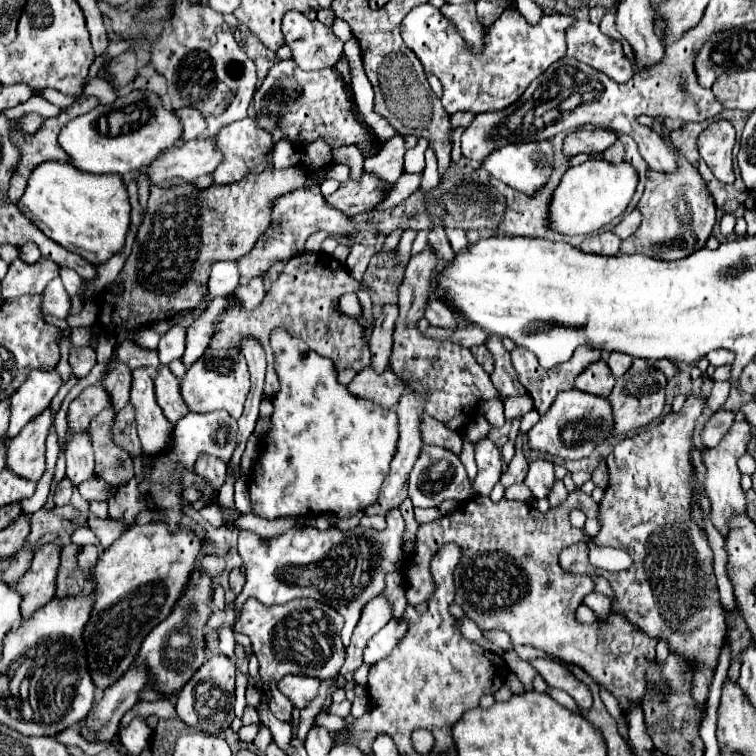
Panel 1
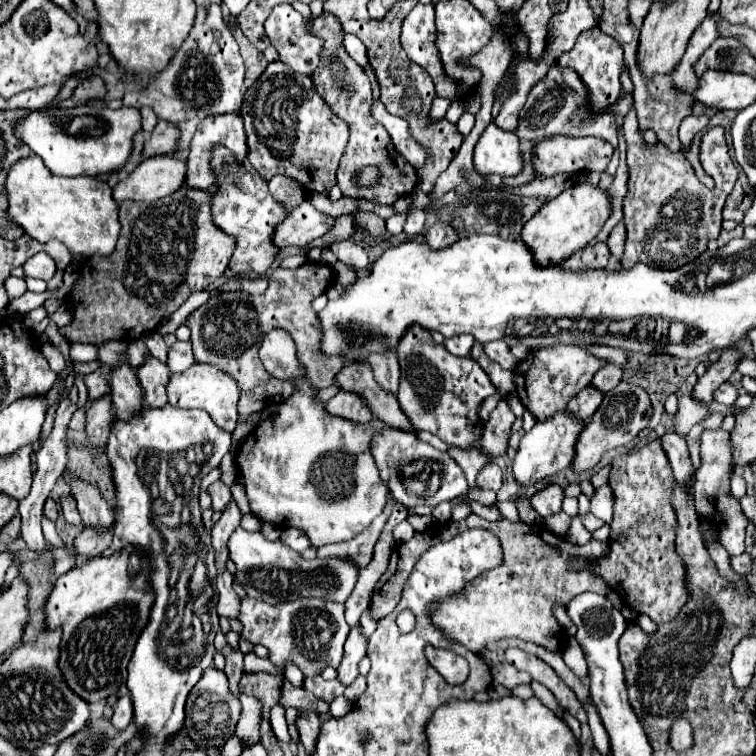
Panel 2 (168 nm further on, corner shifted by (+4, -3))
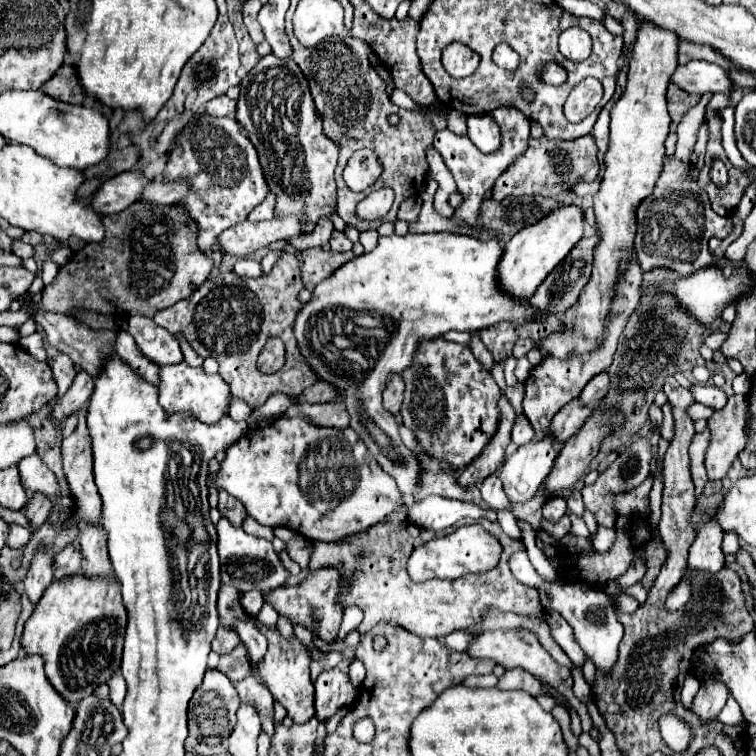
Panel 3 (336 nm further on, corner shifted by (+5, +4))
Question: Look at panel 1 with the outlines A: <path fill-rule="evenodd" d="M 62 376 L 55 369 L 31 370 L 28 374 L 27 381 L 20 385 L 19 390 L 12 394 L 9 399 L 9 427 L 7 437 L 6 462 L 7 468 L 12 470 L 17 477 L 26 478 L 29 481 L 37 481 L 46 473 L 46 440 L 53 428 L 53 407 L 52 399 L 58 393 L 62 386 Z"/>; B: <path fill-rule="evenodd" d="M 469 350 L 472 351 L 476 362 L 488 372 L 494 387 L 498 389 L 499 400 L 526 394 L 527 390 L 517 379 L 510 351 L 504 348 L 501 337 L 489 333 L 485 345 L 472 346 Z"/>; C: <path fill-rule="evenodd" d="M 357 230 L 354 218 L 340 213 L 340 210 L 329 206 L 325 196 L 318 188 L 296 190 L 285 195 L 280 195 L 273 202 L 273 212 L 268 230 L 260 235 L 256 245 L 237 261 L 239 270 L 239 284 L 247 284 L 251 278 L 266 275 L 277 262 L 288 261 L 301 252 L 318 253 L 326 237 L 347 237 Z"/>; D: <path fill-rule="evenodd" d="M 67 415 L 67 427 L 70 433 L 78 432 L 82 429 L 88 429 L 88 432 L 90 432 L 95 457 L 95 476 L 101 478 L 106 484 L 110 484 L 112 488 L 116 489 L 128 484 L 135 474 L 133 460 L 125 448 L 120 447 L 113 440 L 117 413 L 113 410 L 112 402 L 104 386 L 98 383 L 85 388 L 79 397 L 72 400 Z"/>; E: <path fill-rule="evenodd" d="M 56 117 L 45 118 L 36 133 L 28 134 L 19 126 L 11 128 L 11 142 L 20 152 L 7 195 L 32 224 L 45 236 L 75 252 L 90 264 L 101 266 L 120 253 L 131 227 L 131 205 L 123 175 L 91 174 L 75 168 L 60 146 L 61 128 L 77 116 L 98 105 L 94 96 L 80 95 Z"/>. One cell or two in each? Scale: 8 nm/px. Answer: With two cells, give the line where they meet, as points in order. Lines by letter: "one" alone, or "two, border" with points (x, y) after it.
A: two, border (50, 406), (38, 413), (15, 436), (9, 439)
B: two, border (485, 344), (494, 362), (493, 369), (489, 375)
C: two, border (330, 235), (324, 230), (315, 231), (304, 242), (305, 250)
D: two, border (112, 408), (104, 409), (89, 423), (87, 428)
E: two, border (70, 163), (58, 160), (40, 163), (27, 179), (25, 189), (19, 197), (17, 204)

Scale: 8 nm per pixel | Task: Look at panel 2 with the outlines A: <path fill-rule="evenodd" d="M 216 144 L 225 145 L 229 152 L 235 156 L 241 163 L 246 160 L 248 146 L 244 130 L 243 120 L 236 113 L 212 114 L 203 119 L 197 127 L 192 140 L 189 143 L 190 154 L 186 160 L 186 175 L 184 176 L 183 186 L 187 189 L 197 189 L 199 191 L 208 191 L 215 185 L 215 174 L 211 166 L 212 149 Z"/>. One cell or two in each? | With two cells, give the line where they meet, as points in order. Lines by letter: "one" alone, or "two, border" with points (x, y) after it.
A: one

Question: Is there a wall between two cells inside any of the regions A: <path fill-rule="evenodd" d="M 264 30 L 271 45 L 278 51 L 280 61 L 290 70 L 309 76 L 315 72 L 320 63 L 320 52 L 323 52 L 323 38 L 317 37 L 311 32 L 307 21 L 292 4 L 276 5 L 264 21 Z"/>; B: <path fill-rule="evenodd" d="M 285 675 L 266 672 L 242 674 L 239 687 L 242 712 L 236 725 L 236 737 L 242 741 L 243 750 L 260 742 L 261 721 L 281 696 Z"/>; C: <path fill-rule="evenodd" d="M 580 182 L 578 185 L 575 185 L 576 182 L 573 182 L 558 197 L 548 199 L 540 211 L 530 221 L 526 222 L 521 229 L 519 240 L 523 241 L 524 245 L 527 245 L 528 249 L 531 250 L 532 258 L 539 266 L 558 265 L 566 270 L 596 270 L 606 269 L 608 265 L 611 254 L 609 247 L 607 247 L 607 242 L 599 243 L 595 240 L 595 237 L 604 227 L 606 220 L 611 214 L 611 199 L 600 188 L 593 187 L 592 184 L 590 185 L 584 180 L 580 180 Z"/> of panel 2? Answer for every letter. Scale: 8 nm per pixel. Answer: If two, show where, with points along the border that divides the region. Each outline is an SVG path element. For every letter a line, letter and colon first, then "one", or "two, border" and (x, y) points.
A: one
B: two, border (241, 693), (244, 692), (256, 697), (262, 705), (264, 714)
C: two, border (594, 240), (592, 239), (578, 248), (561, 265)

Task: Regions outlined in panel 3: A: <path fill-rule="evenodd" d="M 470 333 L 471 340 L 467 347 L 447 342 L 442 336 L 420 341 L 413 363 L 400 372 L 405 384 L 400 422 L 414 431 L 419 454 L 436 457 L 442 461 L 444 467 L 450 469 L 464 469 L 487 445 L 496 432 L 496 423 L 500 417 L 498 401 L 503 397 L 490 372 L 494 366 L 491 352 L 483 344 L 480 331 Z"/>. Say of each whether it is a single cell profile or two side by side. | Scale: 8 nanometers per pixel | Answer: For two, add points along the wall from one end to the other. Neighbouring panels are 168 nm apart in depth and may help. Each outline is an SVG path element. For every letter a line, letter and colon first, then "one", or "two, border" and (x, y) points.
A: two, border (465, 347), (476, 359), (489, 371)

